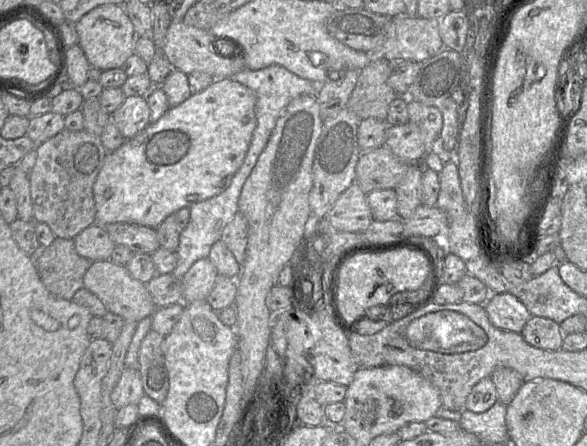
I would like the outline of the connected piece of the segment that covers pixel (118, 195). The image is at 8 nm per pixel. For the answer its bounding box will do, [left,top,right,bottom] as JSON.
[93,78,256,229]

